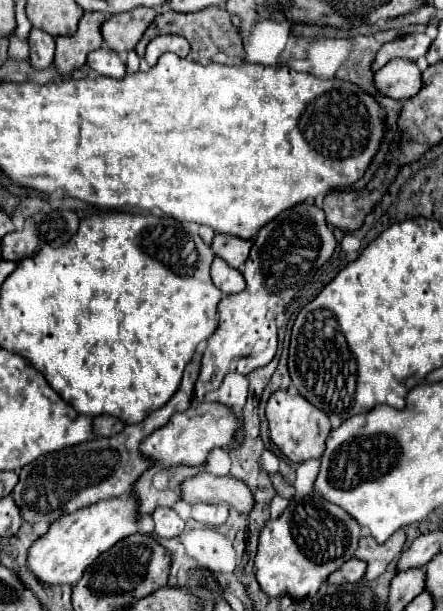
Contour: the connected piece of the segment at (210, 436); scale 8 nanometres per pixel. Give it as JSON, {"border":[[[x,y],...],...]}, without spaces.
{"border":[[[217,401],[201,403],[199,407],[189,407],[183,413],[175,413],[165,427],[157,429],[141,443],[141,451],[155,461],[163,461],[165,467],[173,467],[179,463],[187,463],[191,467],[203,465],[207,455],[215,447],[229,447],[235,441],[237,427],[239,427],[239,421],[227,405]]]}

